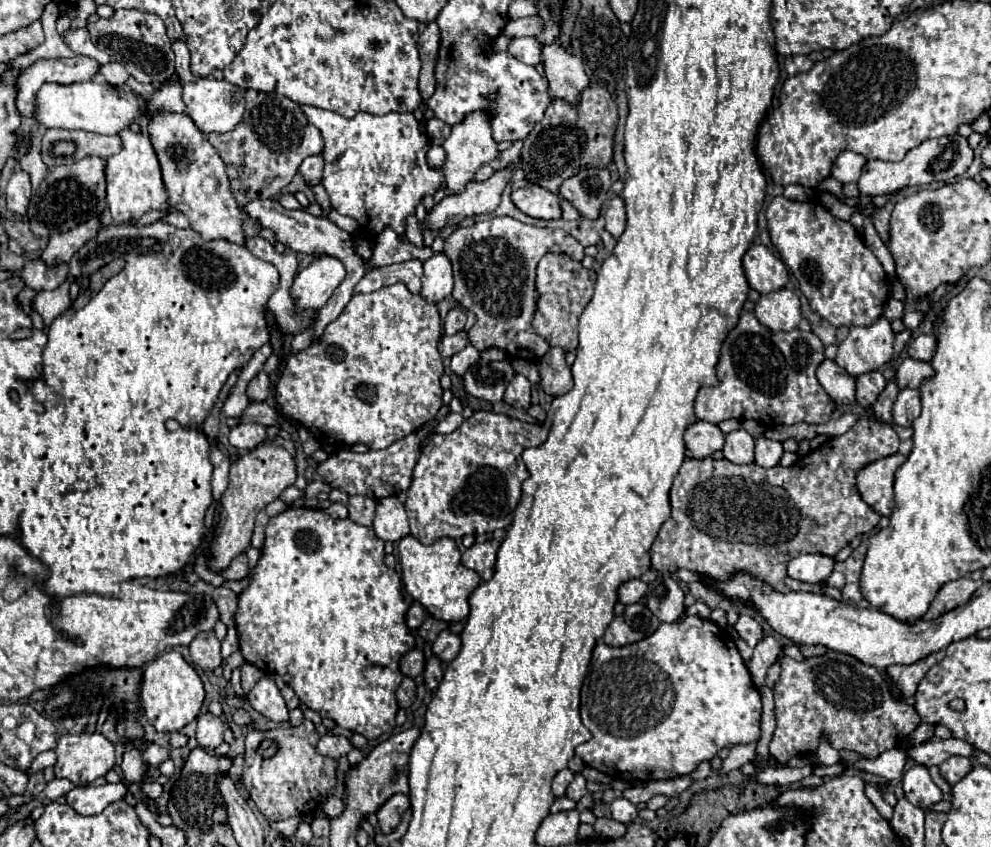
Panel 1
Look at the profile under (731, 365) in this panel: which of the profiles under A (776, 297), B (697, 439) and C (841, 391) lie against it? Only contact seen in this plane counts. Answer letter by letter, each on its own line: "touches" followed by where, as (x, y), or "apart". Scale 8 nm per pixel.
A: touches (770, 328)
B: touches (708, 421)
C: touches (822, 386)

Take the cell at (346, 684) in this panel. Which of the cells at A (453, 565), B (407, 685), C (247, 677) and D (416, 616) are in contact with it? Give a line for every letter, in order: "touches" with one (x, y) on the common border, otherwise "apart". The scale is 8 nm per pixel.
A: touches (401, 584)
B: touches (396, 691)
C: touches (257, 666)
D: touches (406, 621)

